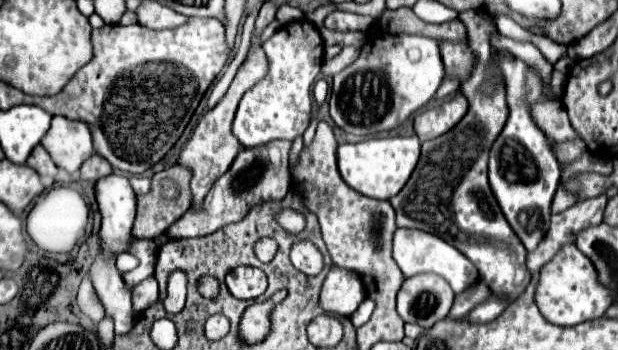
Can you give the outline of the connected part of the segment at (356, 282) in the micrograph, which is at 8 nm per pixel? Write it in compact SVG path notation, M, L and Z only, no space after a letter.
M334 265L320 293L320 305L324 307L324 311L350 317L364 299L366 293L360 277L356 277L356 273L352 271Z

